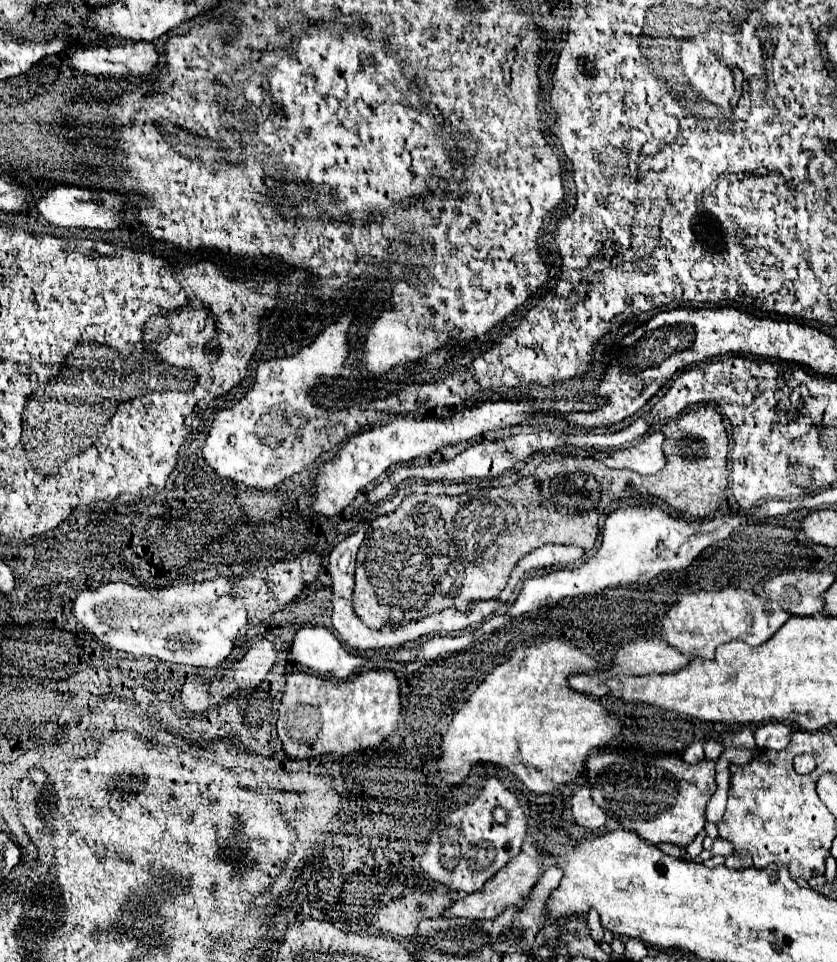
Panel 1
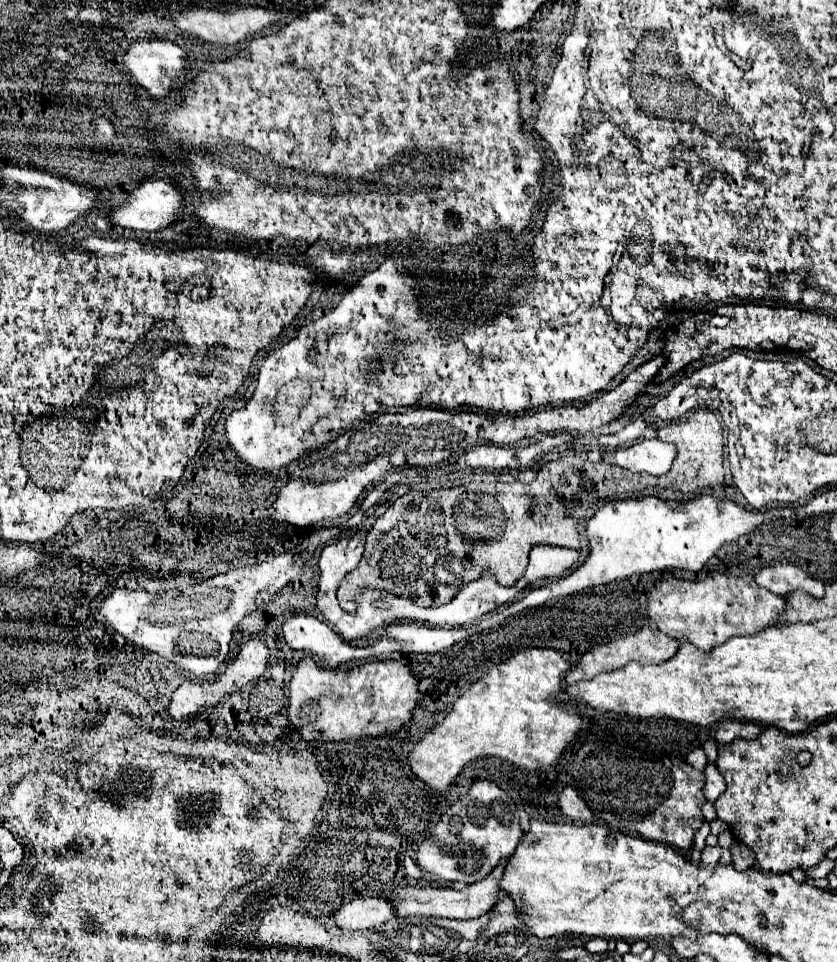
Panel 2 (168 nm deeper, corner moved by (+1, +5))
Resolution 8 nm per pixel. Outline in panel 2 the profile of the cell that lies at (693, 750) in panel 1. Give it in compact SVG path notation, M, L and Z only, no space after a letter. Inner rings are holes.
M699 747L699 749L693 749L693 751L687 755L687 761L689 761L695 769L699 769L699 771L703 771L705 765L707 765L707 757L705 757L705 753L703 753L701 747Z

